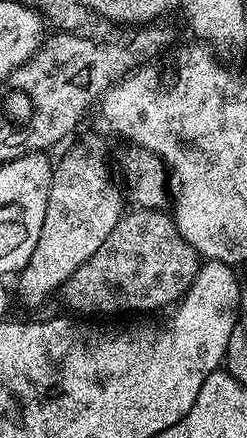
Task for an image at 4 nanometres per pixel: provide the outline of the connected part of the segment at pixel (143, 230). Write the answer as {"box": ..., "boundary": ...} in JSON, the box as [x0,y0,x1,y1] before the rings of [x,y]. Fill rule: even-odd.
{"box":[62,209,201,317],"boundary":[[[149,209],[136,211],[133,215],[128,213],[114,225],[98,253],[66,280],[62,288],[64,303],[72,310],[69,312],[84,317],[116,317],[119,311],[167,308],[179,303],[187,293],[201,262],[196,250],[181,237],[171,214]]]}

